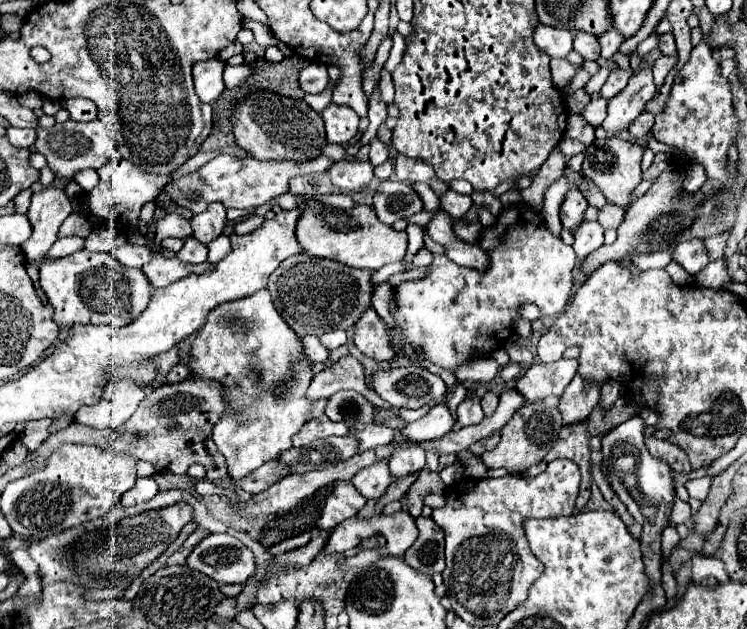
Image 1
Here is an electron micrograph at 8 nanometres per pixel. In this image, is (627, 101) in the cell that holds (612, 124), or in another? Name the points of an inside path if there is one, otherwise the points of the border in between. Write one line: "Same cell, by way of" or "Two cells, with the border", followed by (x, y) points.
Same cell, by way of (618, 112)

